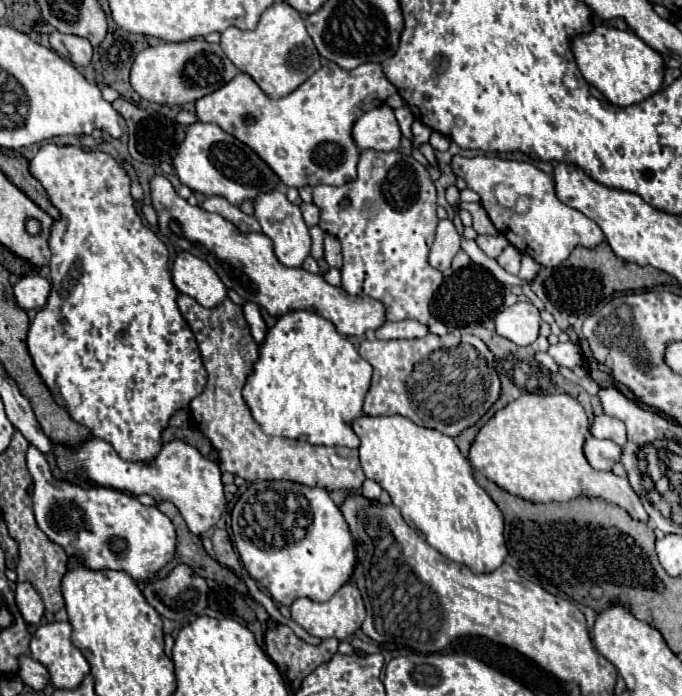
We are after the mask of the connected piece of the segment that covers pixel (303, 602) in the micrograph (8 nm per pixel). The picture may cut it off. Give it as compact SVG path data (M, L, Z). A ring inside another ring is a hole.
M345 584L341 586L329 600L325 602L315 602L311 598L297 598L291 606L291 618L307 630L311 636L317 638L337 638L337 640L347 640L355 630L361 628L361 622L365 620L365 606L361 600L361 594L355 584Z

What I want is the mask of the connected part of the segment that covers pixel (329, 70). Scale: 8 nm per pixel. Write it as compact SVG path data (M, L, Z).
M335 62L321 66L311 78L307 78L297 90L283 98L269 98L261 92L261 88L253 82L251 76L239 72L231 82L207 94L195 102L195 114L199 122L211 122L233 134L237 140L247 144L277 176L287 188L303 188L303 186L319 186L331 184L341 186L355 178L355 166L359 158L359 148L351 138L351 128L357 118L365 112L385 104L385 100L395 92L395 86L381 74L381 66L367 62L357 66L355 70L343 70Z

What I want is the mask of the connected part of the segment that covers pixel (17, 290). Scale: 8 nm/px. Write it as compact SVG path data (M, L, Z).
M31 274L31 276L23 276L15 286L13 286L13 296L17 300L17 306L21 310L41 310L47 304L49 298L49 282L39 276L39 274Z

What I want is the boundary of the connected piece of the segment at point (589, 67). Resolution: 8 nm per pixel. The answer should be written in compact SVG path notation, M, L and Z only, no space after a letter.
M593 14L591 20L593 30L571 40L571 50L583 78L599 92L603 92L611 104L617 106L639 104L655 94L663 82L661 54L651 50L635 32L605 26L597 14Z

